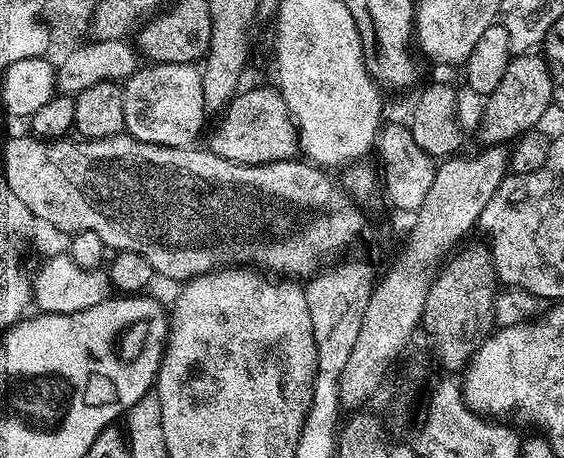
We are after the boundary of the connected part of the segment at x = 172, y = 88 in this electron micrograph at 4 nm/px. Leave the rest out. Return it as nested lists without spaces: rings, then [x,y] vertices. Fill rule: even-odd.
[[[160,62],[145,65],[122,86],[122,111],[125,133],[136,140],[157,146],[163,145],[164,140],[197,143],[198,133],[208,117],[201,69],[194,64],[173,66]]]

